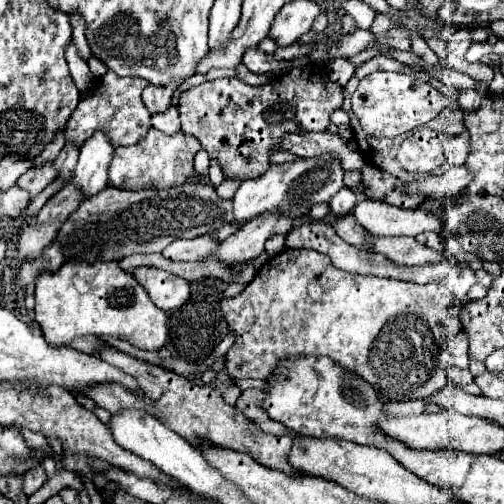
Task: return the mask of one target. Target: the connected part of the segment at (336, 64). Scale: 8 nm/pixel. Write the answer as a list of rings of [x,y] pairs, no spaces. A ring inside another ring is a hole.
[[[336,58],[328,64],[328,78],[338,82],[340,86],[346,86],[346,82],[354,76],[356,68],[352,68],[352,64],[346,58]]]

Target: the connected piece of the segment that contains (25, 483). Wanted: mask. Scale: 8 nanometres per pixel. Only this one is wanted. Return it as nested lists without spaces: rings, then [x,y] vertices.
[[[42,466],[32,468],[32,470],[26,472],[26,476],[22,476],[22,478],[24,478],[24,480],[22,480],[22,490],[24,490],[26,496],[32,496],[32,494],[48,480],[48,476],[46,476],[46,472],[44,472]]]

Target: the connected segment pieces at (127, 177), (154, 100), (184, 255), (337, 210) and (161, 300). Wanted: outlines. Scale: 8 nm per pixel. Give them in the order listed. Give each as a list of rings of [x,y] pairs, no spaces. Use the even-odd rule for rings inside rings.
[[[150,128],[148,134],[134,146],[116,148],[114,160],[110,164],[110,184],[122,190],[140,190],[146,186],[154,188],[170,188],[180,186],[194,174],[192,160],[194,154],[200,150],[198,140],[194,136],[186,136],[184,132],[176,132],[172,136]]]
[[[148,84],[144,88],[144,94],[142,94],[142,100],[146,104],[146,108],[156,114],[156,112],[164,112],[170,108],[170,98],[174,94],[174,88],[158,88],[154,84]]]
[[[200,236],[194,240],[174,240],[170,244],[170,248],[164,248],[162,256],[168,260],[190,260],[190,262],[198,262],[204,260],[210,252],[214,252],[214,248],[218,248],[220,242],[216,242],[210,236]]]
[[[342,188],[329,203],[331,213],[335,216],[344,216],[352,212],[352,208],[356,205],[356,196],[350,188]]]
[[[142,266],[142,268],[136,268],[132,276],[148,292],[150,300],[162,310],[176,310],[190,298],[188,282],[170,272]]]

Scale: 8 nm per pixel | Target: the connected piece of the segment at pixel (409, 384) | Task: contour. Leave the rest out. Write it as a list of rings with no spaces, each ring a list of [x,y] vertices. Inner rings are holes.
[[[284,250],[276,256],[272,256],[256,274],[256,278],[242,290],[242,294],[238,294],[236,298],[228,298],[220,302],[222,314],[230,326],[230,330],[236,334],[236,340],[232,344],[232,348],[226,354],[226,370],[232,378],[268,378],[272,376],[272,370],[278,366],[278,362],[282,358],[290,358],[290,356],[330,356],[334,362],[342,364],[348,372],[356,372],[358,376],[362,376],[368,384],[372,384],[372,388],[378,392],[378,396],[382,398],[382,402],[406,402],[406,400],[422,400],[438,390],[442,390],[446,386],[446,368],[452,364],[452,356],[448,352],[448,340],[454,338],[460,332],[460,308],[462,304],[454,298],[446,300],[442,296],[440,300],[440,312],[436,310],[436,290],[438,284],[430,282],[430,284],[414,284],[414,282],[402,282],[402,280],[394,280],[394,278],[380,278],[380,276],[360,276],[360,274],[350,274],[344,272],[340,268],[334,268],[334,264],[330,262],[330,258],[322,256],[320,252],[314,250]]]

